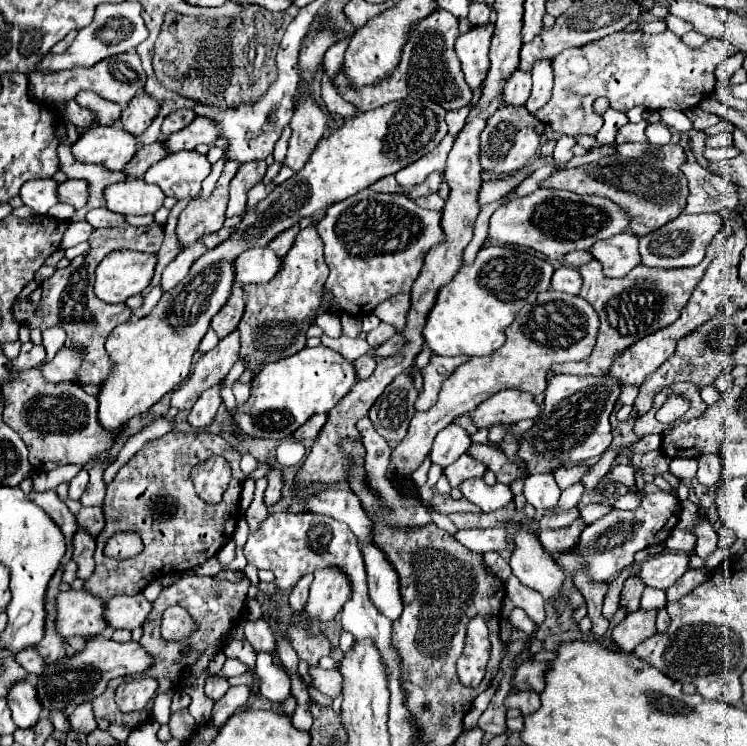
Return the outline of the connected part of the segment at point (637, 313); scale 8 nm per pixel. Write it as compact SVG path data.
M708 255L700 265L688 267L688 269L648 269L644 265L636 265L622 279L610 279L610 277L606 277L602 273L602 265L596 259L592 259L586 265L580 265L578 271L582 275L582 289L580 289L578 297L586 299L594 307L594 311L598 313L598 317L600 317L600 329L598 329L598 335L596 335L596 345L594 345L592 353L586 359L578 361L578 363L558 363L558 365L552 365L552 371L554 373L576 373L576 375L604 375L604 373L608 373L610 365L612 365L616 353L620 353L620 349L626 349L628 345L636 343L640 337L646 337L646 333L654 333L656 329L668 327L672 321L676 321L676 317L680 315L682 307L688 303L692 291L700 283L704 271L708 269L710 261L712 261L712 257Z

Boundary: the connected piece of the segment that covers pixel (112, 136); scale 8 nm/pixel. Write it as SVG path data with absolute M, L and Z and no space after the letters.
M96 127L82 133L70 149L78 163L96 163L108 171L122 171L136 153L136 137L124 129Z

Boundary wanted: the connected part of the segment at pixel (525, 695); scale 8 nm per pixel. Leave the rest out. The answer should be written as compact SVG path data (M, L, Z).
M520 691L520 693L514 693L514 695L506 697L506 707L508 709L516 707L524 715L528 715L528 713L534 713L540 707L540 697L538 697L536 691Z

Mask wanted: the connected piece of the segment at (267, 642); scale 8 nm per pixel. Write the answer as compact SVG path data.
M264 619L248 620L244 627L244 634L256 652L272 653L275 639L270 626Z

